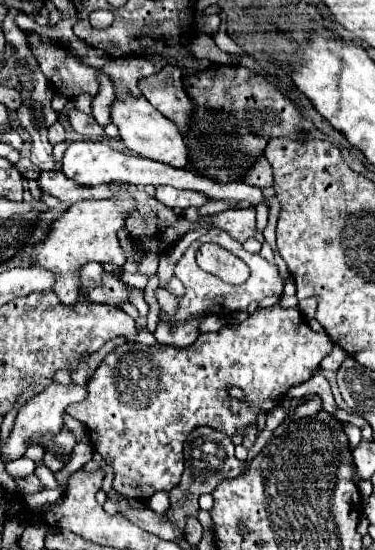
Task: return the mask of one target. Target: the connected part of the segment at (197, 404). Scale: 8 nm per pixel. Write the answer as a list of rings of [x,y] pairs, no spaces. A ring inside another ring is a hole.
[[[275,303],[271,307],[259,307],[245,321],[225,325],[217,333],[201,333],[197,341],[185,349],[169,345],[147,347],[141,343],[123,343],[115,347],[87,381],[89,395],[85,401],[69,405],[65,411],[87,427],[91,445],[103,461],[115,469],[113,489],[131,499],[147,501],[153,493],[169,493],[179,485],[183,473],[183,443],[195,427],[211,425],[229,437],[235,433],[245,435],[247,427],[257,421],[257,413],[271,411],[281,403],[281,397],[289,387],[305,383],[311,377],[311,371],[319,367],[319,361],[331,353],[333,347],[335,343],[329,341],[327,333],[315,333],[309,329],[297,307],[285,309]],[[231,385],[243,389],[243,399],[227,395]]]

